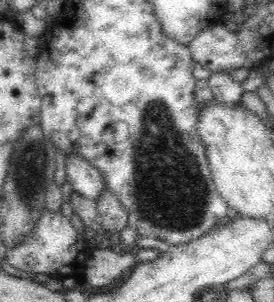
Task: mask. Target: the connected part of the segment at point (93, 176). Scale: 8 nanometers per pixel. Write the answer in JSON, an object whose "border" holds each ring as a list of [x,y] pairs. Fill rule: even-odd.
{"border":[[[65,155],[66,181],[79,196],[89,200],[98,199],[105,188],[102,174],[82,156]]]}

